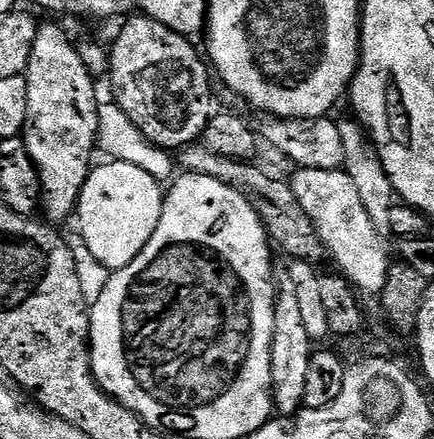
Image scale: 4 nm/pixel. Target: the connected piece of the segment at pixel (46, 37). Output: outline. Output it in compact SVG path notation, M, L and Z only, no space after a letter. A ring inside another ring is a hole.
M45 21L39 23L37 29L37 37L33 41L33 53L29 53L29 61L27 62L27 70L25 72L25 78L27 81L27 92L29 93L29 105L25 109L25 125L23 126L23 134L21 136L24 145L27 146L27 152L29 157L33 161L33 165L37 169L39 174L39 184L43 190L41 196L41 211L42 214L47 214L46 222L51 225L60 225L67 218L76 214L79 198L81 197L81 189L85 185L85 181L92 173L93 162L91 163L91 154L97 151L97 140L99 138L99 108L101 106L100 100L95 100L95 83L96 80L91 75L89 69L85 67L85 62L82 61L79 56L79 47L74 43L71 44L71 39L58 27L55 23L45 23Z

